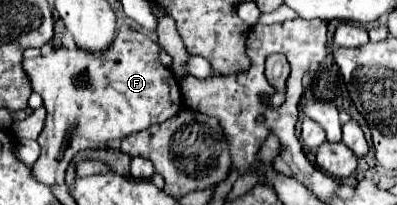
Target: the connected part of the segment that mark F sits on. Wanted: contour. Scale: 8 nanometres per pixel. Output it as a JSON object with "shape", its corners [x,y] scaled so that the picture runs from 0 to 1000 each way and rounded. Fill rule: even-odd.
{"shape":[[[305,122],[285,220],[275,220],[264,259],[224,259],[194,229],[144,229],[58,307],[58,337],[73,356],[83,454],[108,473],[108,512],[118,532],[118,590],[93,678],[103,707],[103,766],[78,815],[93,883],[108,883],[128,912],[164,893],[164,824],[199,727],[270,727],[280,688],[310,678],[390,600],[411,600],[461,532],[451,405],[441,366],[406,317],[401,259],[406,229],[365,161],[325,122]]]}

